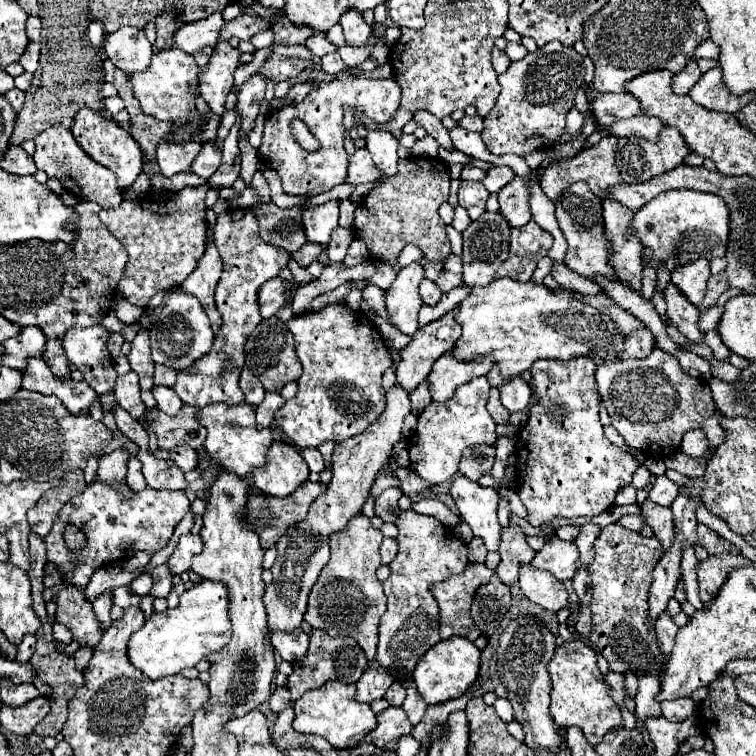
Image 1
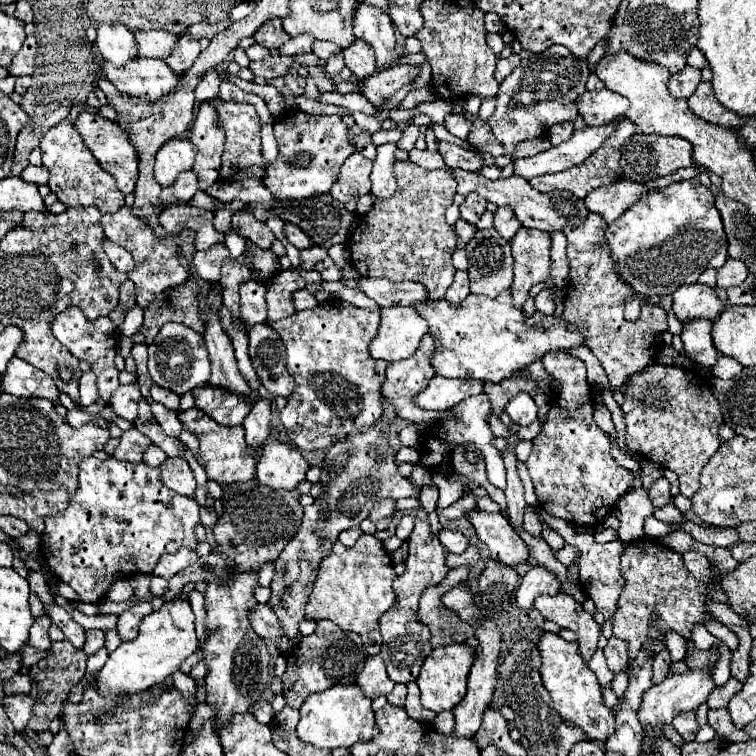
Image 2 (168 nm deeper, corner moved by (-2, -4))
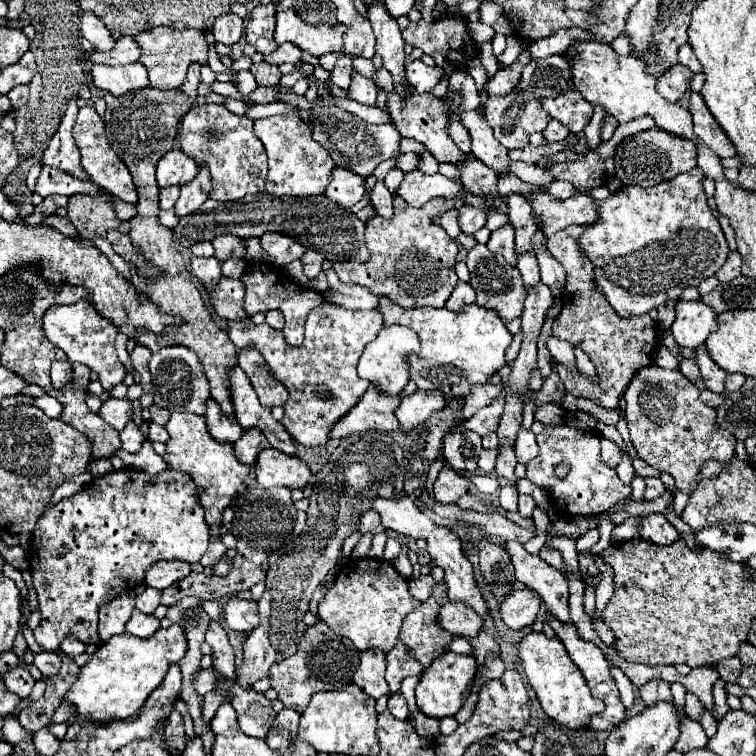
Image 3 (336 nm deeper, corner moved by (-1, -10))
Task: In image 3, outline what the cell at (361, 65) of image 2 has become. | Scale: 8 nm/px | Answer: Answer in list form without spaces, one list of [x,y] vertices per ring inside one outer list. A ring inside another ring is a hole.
[[[353,70],[353,74],[351,74],[349,94],[353,100],[357,100],[361,104],[375,104],[375,100],[377,100],[377,88],[375,88],[373,80],[359,74],[357,70]]]

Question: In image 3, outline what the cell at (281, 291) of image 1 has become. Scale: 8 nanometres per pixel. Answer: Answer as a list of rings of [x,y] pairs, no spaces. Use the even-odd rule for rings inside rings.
[[[221,278],[221,282],[217,284],[217,290],[211,294],[215,312],[229,322],[249,320],[243,308],[243,300],[245,300],[245,286],[241,280],[233,280],[233,278]]]

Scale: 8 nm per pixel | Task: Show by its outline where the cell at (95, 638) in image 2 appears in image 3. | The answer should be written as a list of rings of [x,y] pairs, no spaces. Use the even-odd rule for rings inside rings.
[[[125,592],[117,596],[113,602],[101,606],[99,610],[99,640],[107,642],[115,634],[125,632],[125,624],[131,618],[135,608],[135,592]]]

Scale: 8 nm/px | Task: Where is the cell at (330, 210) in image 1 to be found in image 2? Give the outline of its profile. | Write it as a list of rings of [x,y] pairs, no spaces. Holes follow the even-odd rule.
[[[286,224],[286,226],[284,226],[284,236],[286,236],[286,240],[288,240],[292,246],[296,246],[298,250],[312,246],[310,238],[308,238],[298,226],[294,228],[294,224]]]

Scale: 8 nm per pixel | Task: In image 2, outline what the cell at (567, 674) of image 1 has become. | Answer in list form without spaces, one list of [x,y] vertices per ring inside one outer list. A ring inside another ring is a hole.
[[[544,632],[538,640],[538,652],[542,656],[542,666],[540,666],[540,676],[544,688],[550,692],[554,708],[562,716],[564,722],[572,726],[580,726],[588,740],[606,740],[610,732],[614,732],[614,712],[602,704],[602,692],[596,680],[596,674],[584,664],[578,644],[576,642],[566,642],[558,634]]]

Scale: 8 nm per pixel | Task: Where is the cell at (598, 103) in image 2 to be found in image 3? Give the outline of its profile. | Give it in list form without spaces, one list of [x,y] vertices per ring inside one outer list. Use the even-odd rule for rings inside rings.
[[[569,90],[557,98],[543,98],[543,108],[575,134],[581,132],[593,116],[593,106],[575,90]]]

